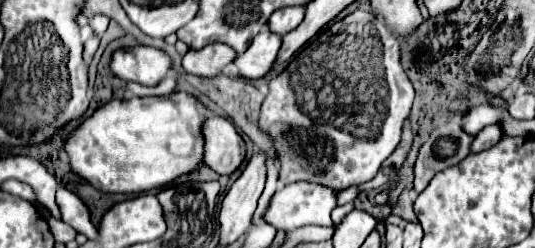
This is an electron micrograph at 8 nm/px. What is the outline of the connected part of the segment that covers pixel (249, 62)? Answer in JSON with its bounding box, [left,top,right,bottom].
[233,26,281,78]

